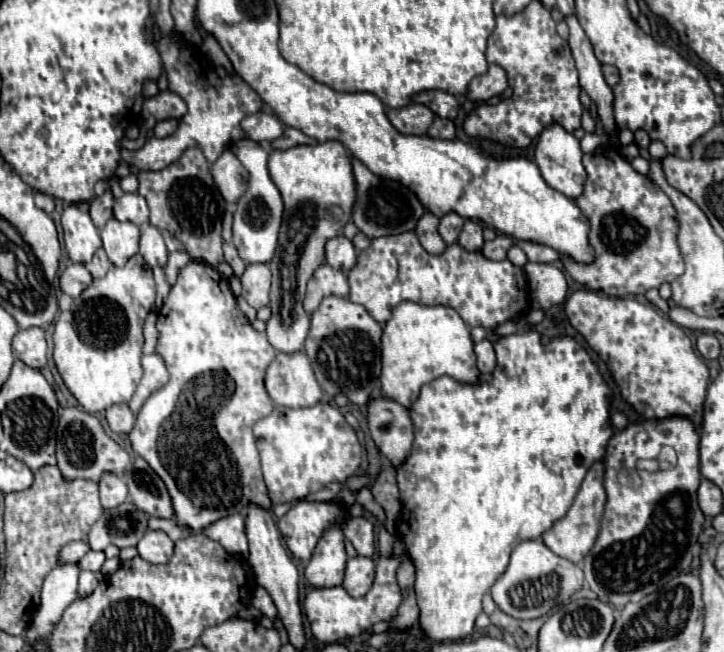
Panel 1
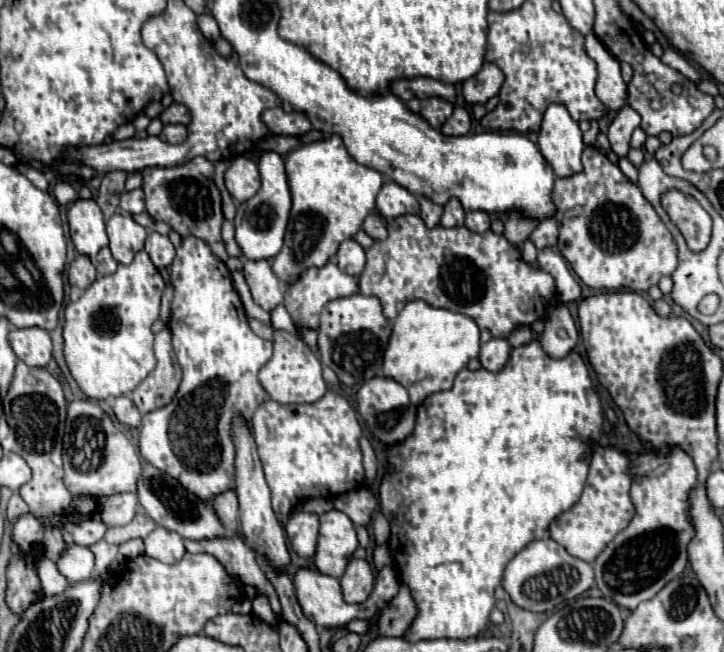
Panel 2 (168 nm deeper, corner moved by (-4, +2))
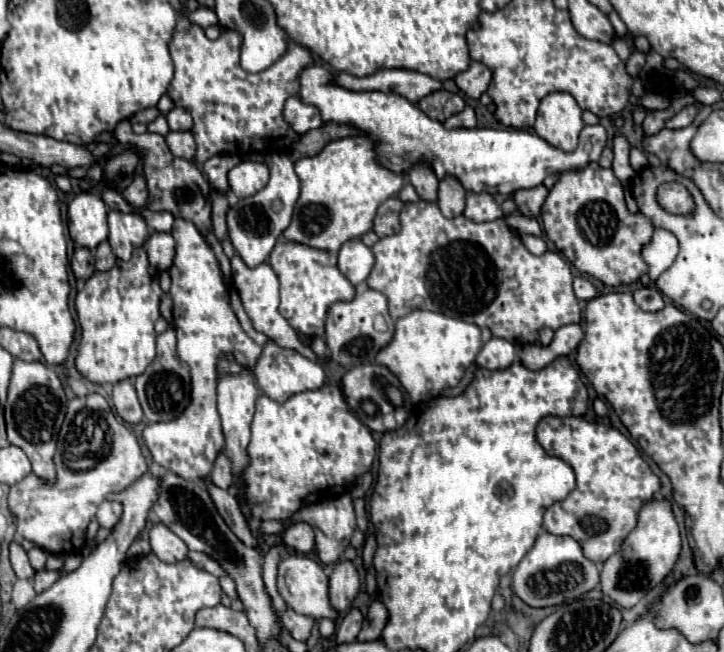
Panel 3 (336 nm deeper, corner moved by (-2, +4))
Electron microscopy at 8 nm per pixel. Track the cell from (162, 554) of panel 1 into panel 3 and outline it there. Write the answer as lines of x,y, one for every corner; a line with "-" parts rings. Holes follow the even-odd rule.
155,524
149,530
149,544
153,554
163,562
179,562
187,556
185,542
169,528
165,528
165,524

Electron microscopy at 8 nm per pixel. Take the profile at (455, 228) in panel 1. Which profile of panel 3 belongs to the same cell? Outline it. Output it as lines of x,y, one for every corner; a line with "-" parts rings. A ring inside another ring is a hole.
445,176
439,182
437,206
445,218
461,216
465,210
465,198
467,198
467,192
463,190
463,186
453,176

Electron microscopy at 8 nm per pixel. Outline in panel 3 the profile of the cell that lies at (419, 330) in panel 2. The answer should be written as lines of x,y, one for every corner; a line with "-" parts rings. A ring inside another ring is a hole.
413,310
395,322
395,336
377,354
377,364
387,366
401,380
413,402
423,402
437,398
447,388
455,388
479,350
481,330
475,324
439,312

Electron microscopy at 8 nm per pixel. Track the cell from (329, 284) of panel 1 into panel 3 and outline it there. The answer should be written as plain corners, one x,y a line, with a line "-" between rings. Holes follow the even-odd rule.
283,240
275,244
269,256
269,264
281,282
279,312
289,320
297,334
305,334
309,338
323,338
327,308
337,300
351,300
355,296
355,288
339,272
337,254
333,252
321,252
315,248
305,248
303,244
289,244
287,240

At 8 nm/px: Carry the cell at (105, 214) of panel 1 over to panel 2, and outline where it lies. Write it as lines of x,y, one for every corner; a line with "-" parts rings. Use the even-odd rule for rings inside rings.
115,170
115,172
107,172
101,180
101,188
99,188
99,194
97,194
97,204
103,210
105,220
109,220
119,206
119,196
125,190
125,178
127,178
127,172

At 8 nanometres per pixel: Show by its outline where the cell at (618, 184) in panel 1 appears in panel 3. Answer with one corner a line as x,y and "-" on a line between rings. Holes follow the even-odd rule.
589,162
581,170
559,172
541,208
541,220
547,238
581,274
619,288
639,282
639,278
649,272
641,250
651,242
655,226
645,214
627,210
623,186
611,168

